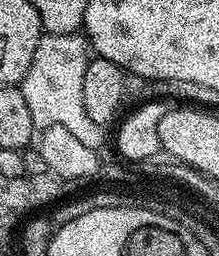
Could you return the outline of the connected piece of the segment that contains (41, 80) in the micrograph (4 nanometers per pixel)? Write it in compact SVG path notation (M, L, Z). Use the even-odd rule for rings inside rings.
M42 33L39 48L35 48L35 56L31 56L31 68L27 68L27 76L19 89L23 92L23 100L27 100L34 127L67 128L67 132L73 133L82 144L87 144L87 148L100 151L106 131L95 124L95 120L87 116L87 108L83 108L83 75L87 73L90 57L90 47L80 33Z

